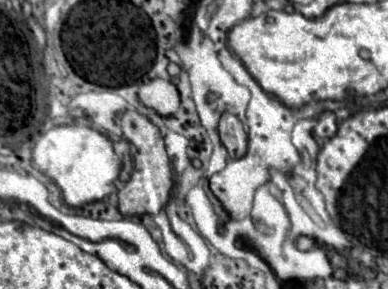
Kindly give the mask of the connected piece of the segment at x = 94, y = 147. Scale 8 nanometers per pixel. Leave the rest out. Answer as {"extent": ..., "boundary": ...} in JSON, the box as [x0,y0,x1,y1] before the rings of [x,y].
{"extent":[32,126,120,208],"boundary":[[[54,126],[40,134],[34,144],[32,160],[40,172],[56,182],[68,206],[78,208],[88,202],[104,200],[116,188],[112,182],[120,174],[120,158],[114,154],[112,142],[94,128],[86,126]]]}

